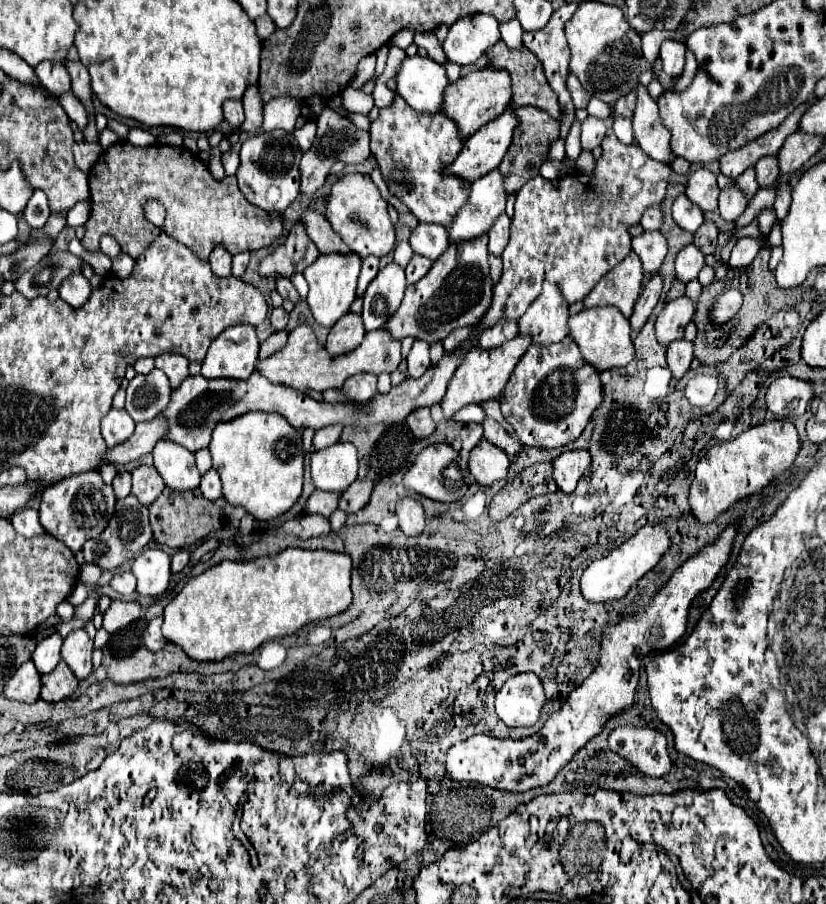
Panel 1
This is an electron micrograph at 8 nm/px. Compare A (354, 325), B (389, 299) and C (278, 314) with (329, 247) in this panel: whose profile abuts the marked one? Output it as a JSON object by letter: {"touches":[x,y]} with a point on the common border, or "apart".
{"A":"apart","B":"apart","C":"apart"}

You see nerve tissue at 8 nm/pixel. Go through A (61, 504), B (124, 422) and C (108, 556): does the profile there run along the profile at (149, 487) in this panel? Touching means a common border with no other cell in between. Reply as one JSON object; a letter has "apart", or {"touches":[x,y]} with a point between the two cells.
{"A":"apart","B":"apart","C":{"touches":[138,499]}}

